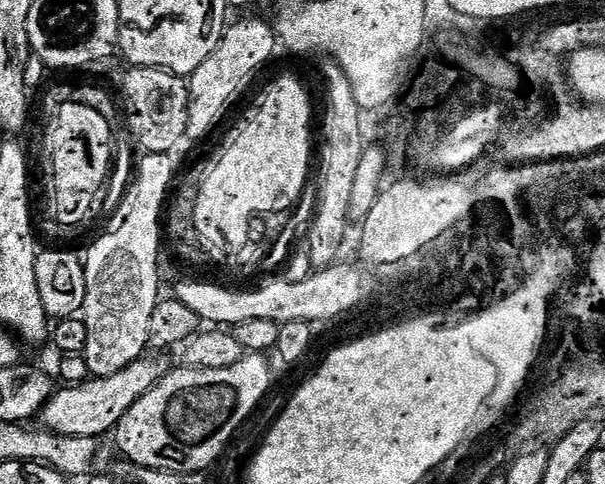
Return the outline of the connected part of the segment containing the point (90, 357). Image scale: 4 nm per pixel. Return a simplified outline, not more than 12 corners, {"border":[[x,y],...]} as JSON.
{"border":[[140,158],[85,254],[82,353],[104,379],[144,358],[176,160]]}

